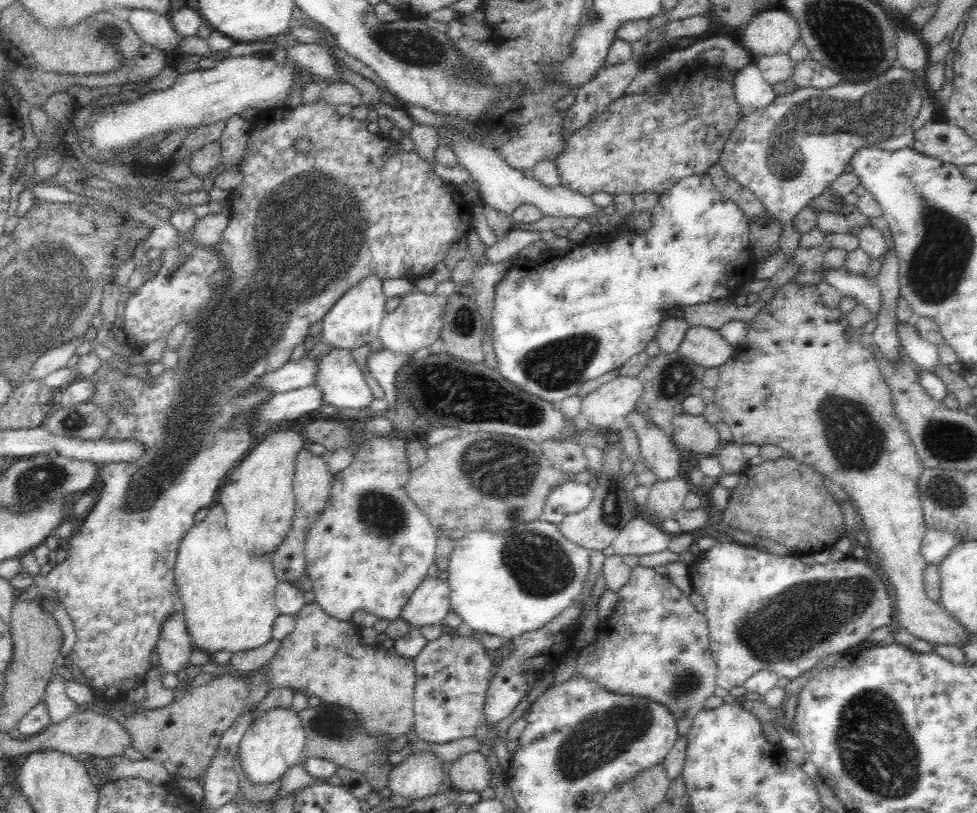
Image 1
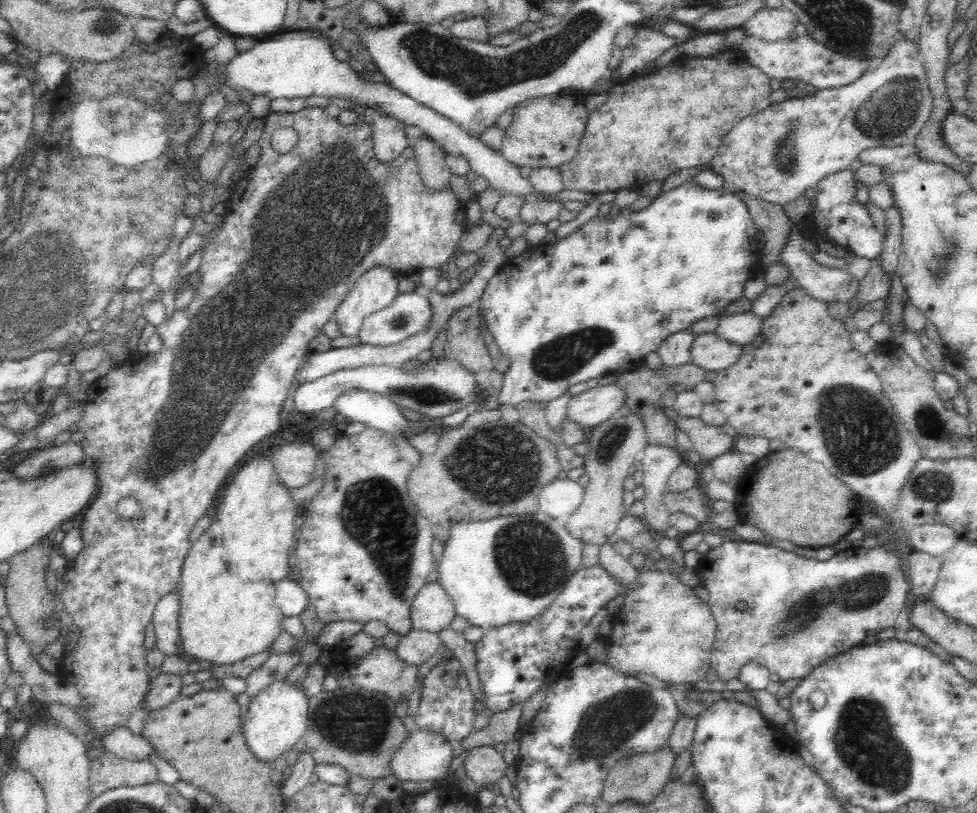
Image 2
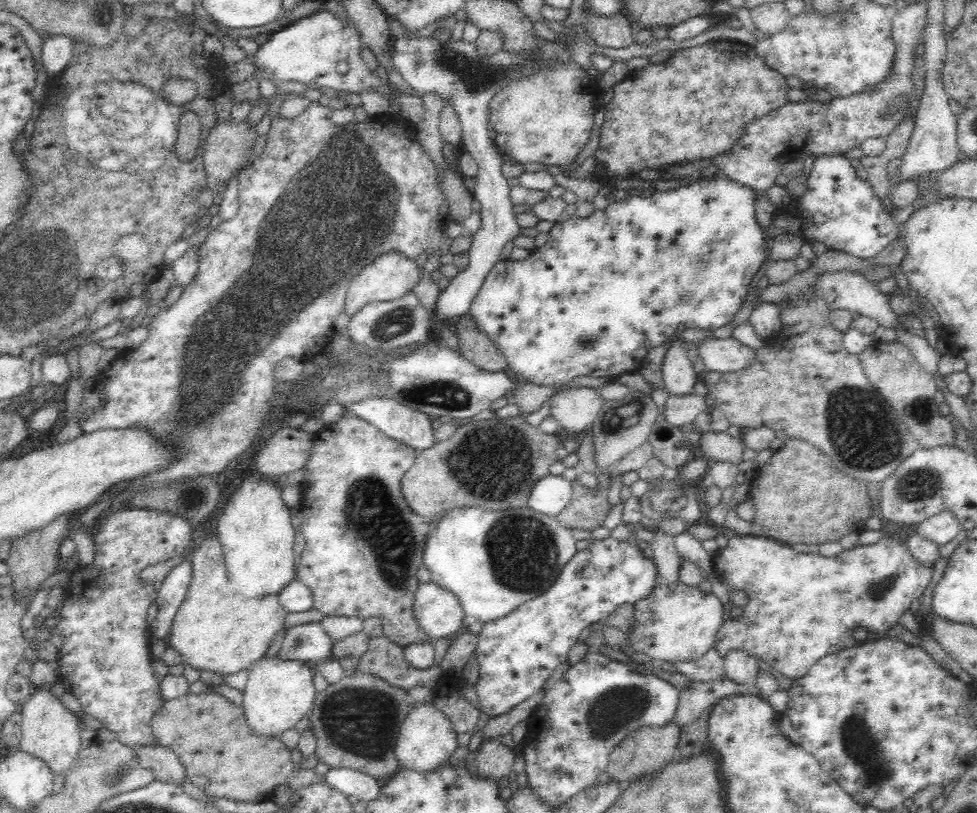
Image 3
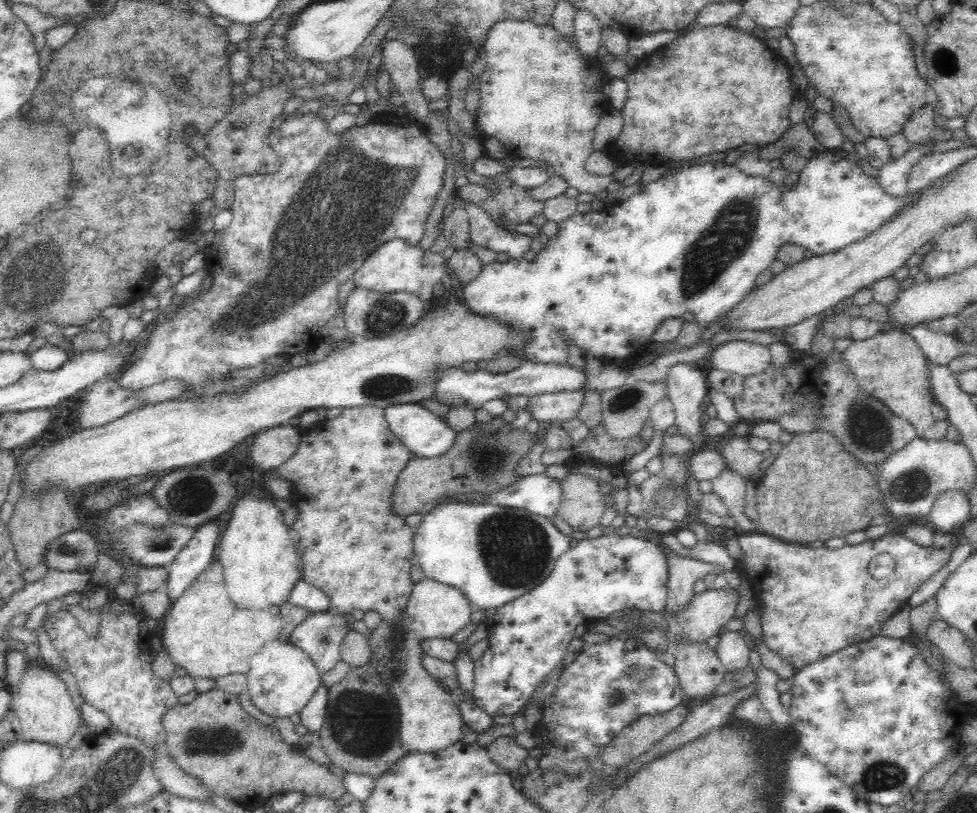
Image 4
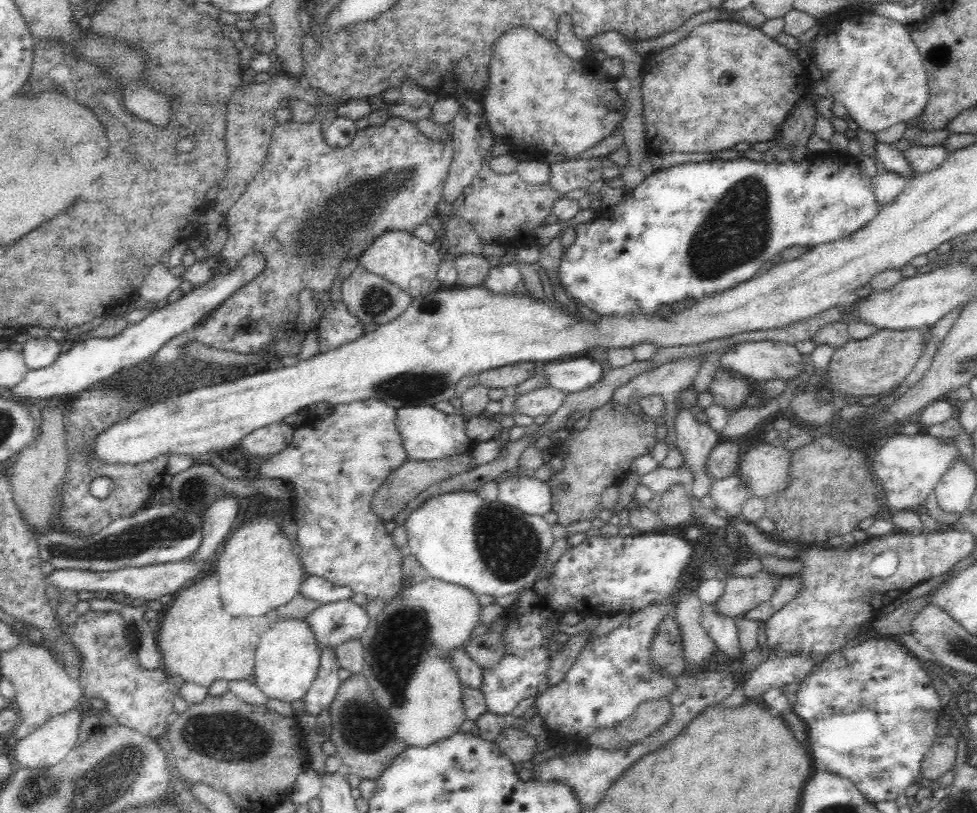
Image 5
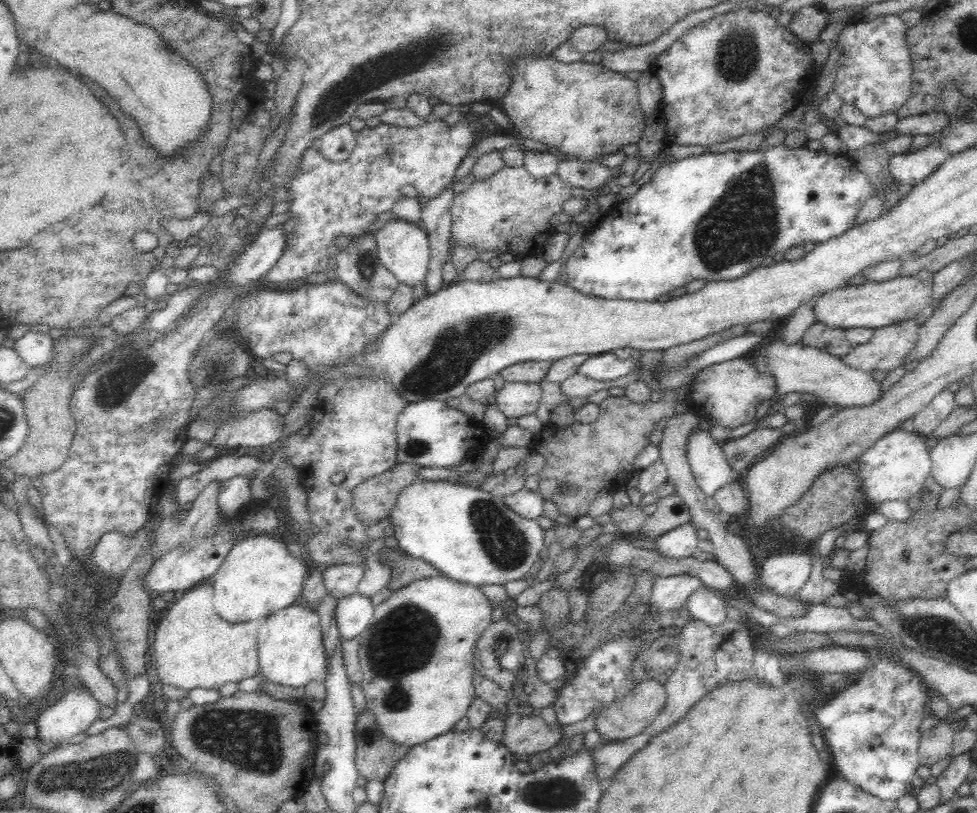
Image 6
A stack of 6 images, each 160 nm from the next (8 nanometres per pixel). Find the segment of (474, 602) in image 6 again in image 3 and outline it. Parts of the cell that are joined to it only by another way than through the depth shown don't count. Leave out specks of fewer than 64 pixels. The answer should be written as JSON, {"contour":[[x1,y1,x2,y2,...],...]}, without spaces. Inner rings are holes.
{"contour":[[432,581,418,585,413,615,432,640,453,635,465,617,458,597],[426,702,416,708,410,708,409,714,399,730,394,748,399,770,412,770,426,774,426,772,434,772,440,766,445,766,452,752,458,748,456,738,458,738,458,733,452,730,450,719,432,703]]}

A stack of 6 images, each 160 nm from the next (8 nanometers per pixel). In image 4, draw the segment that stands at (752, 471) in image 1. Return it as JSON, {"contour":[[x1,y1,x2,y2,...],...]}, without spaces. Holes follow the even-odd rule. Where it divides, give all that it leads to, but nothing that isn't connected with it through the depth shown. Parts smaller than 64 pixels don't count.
{"contour":[[824,431,795,433,757,481,756,492,758,530,785,543,810,545,818,539,824,542,834,537,845,538,851,532,865,530,873,518,887,516,883,494,876,488,875,477,868,473,866,466,854,459,854,455,842,449,836,437]]}

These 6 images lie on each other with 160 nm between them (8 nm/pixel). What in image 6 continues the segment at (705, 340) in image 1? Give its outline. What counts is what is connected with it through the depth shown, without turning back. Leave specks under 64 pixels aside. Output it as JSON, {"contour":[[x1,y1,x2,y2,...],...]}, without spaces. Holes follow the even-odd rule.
{"contour":[[782,341,770,342,762,345,758,354,754,356,756,361,761,357,764,357,767,363,769,368,767,372,776,379,776,386,781,395,788,392,810,392,829,406,840,404,840,406,854,407,872,404,883,393,880,390,880,383,868,373,852,368,842,359,831,356,818,348,804,344,788,345]]}

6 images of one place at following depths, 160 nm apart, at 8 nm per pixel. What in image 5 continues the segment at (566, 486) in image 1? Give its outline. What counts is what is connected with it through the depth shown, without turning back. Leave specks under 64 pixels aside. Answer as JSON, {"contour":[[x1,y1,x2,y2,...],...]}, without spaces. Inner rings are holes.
{"contour":[[531,473,510,477,497,485,497,500,532,515,551,511,552,493,547,481,534,478]]}

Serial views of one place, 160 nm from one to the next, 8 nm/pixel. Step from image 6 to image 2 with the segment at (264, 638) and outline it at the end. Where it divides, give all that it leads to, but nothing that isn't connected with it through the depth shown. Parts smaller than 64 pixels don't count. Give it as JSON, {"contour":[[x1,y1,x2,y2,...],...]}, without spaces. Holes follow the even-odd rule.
{"contour":[[279,680,260,691,249,704,243,735,248,748,258,761,270,762,286,756,296,742,302,740,307,729,309,699,301,685,290,685]]}

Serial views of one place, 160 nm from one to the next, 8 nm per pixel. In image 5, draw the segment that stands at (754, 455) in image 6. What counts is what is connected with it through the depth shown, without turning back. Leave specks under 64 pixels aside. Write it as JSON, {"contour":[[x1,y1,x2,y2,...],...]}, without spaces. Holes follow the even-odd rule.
{"contour":[[730,440,720,441,708,454,704,471,714,479,723,479,737,472,742,448]]}

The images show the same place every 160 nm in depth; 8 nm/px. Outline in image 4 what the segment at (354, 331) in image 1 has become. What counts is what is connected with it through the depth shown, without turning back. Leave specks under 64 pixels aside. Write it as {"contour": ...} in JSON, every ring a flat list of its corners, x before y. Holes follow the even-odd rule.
{"contour":[[395,238,381,244,372,256,362,263,352,280,355,288,366,288,381,294,408,292,429,303,435,299,433,286,441,282,442,277,448,273,451,273,448,260,442,257,442,253,421,250,418,245,408,245,402,239]]}

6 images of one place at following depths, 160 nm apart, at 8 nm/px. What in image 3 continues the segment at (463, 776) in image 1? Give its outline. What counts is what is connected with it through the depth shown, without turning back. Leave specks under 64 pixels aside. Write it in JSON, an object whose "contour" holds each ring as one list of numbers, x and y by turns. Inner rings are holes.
{"contour":[[494,739,482,741,475,760,480,777,498,781,513,772,515,757,511,748]]}

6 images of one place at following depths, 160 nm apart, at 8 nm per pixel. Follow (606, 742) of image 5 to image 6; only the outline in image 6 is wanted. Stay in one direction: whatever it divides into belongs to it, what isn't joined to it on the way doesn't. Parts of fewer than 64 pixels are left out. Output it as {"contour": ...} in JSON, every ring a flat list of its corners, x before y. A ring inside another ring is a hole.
{"contour":[[652,679,639,682,628,696,614,701,598,712,594,720,594,730,600,735,601,742,617,742,642,734,644,729,663,711,666,701,665,685]]}

